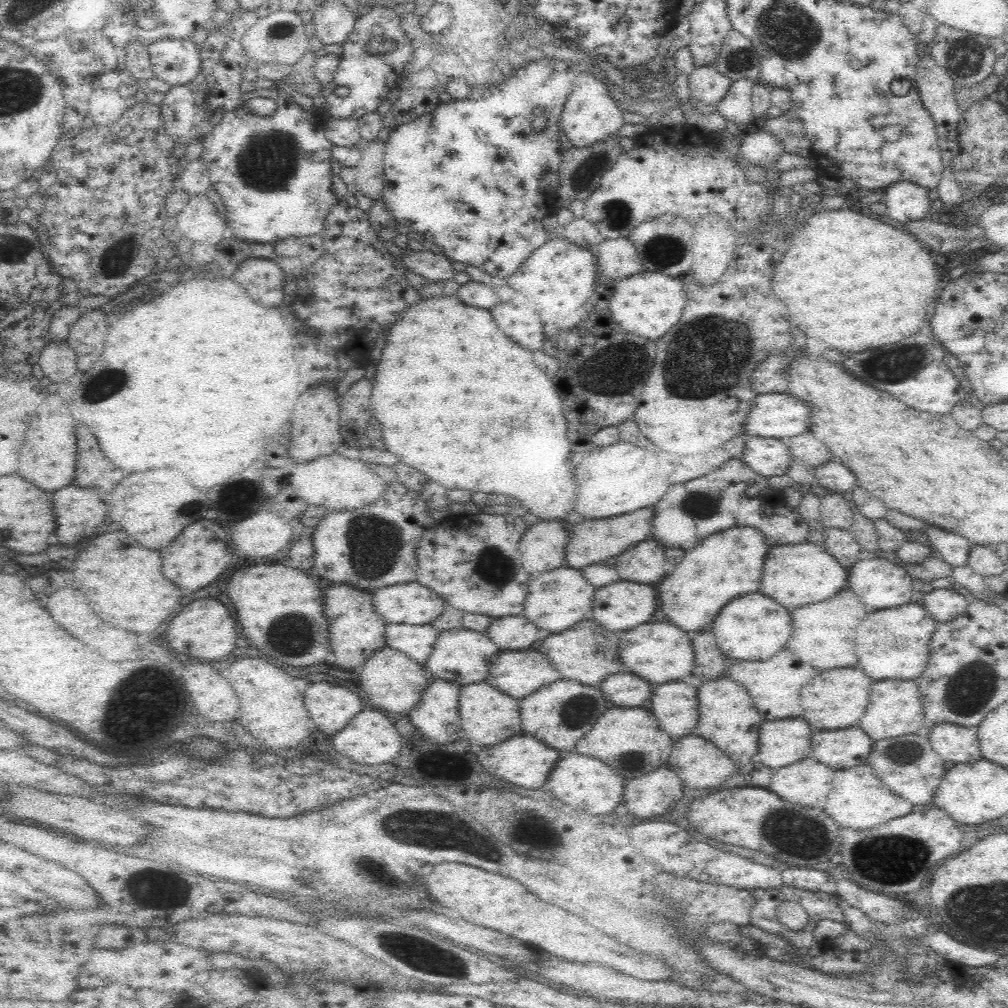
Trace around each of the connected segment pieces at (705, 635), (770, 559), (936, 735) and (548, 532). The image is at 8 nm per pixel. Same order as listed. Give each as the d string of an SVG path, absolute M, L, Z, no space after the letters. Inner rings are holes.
M712 627L705 631L700 631L700 634L689 634L694 636L694 668L692 668L691 679L697 684L716 680L718 676L724 676L724 662L718 652L718 646L714 642ZM696 676L696 678L694 678Z
M799 541L784 546L774 546L764 556L764 568L762 568L762 580L760 590L764 596L774 598L778 604L790 608L822 602L828 596L834 596L838 590L847 588L848 570L844 569L834 557L825 552L819 544L800 544Z
M938 723L925 730L932 748L948 765L982 760L977 732L976 727L963 727L952 723Z
M572 519L531 521L517 545L522 569L528 576L563 566L568 543L568 525Z

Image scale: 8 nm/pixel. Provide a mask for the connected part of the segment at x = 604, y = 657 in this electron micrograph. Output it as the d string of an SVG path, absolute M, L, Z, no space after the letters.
M590 617L574 624L568 630L556 634L542 634L536 648L545 654L564 679L575 680L592 687L596 687L608 674L620 672L622 668L618 656L618 638L612 632L604 632L604 628L596 625Z

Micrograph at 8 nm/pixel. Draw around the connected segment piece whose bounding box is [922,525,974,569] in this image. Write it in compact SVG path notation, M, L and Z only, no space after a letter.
M929 525L925 528L922 539L931 544L939 553L939 557L954 569L968 564L970 550L974 544L962 535Z

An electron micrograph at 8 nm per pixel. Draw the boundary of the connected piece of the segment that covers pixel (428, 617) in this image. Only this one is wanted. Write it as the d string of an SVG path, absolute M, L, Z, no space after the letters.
M412 581L374 589L372 604L387 624L419 626L436 621L445 602L432 589Z

